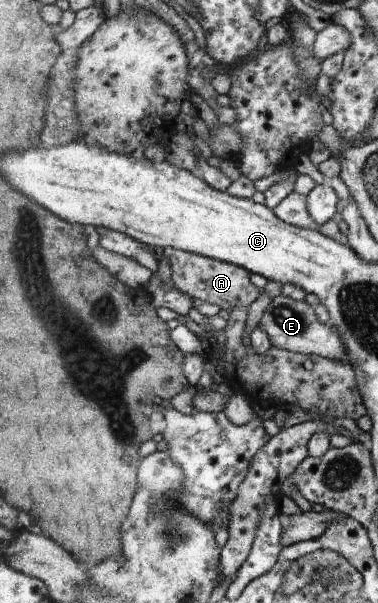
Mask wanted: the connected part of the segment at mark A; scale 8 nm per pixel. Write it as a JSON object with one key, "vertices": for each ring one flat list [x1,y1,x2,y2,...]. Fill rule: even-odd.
{"vertices":[[176,250,169,257,173,283,180,292,192,299,199,299,217,305,220,310,230,311,240,307,249,307,260,297,262,291,252,283,252,273,236,264,214,260,210,257]]}

